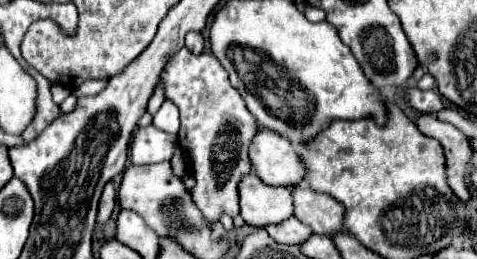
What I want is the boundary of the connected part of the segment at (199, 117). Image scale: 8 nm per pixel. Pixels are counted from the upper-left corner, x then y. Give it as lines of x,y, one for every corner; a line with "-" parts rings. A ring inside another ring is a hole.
181,49
177,51
165,65
165,71
161,73
161,79
165,81
165,95
167,99
171,99
181,113
181,129
179,129
179,147
183,151
187,151
189,155
189,163
193,169
193,177
195,177
195,187
189,191
193,203
197,205
197,209
203,213
203,217
211,223
221,221
221,215
229,215
229,217
237,217
239,215
239,201
237,201
237,181
245,175
251,173
251,165
249,165
249,157
247,157
247,147
249,141
253,137
253,133
257,131
257,123
255,117
247,111
241,95
237,93
237,89
231,87
227,71
221,67
219,61
209,59
207,53
203,55
195,55
189,53
189,49

